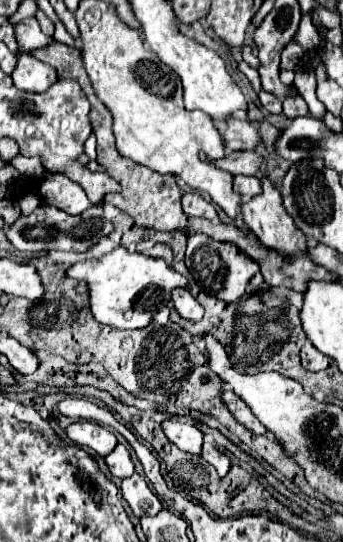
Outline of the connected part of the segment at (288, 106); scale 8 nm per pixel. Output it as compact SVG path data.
M295 84L291 86L291 90L293 90L293 94L287 94L287 98L283 98L283 100L281 100L281 102L283 102L283 114L285 114L287 118L307 116L307 114L309 114L307 104L305 104L305 100L299 96L299 92L297 92Z

